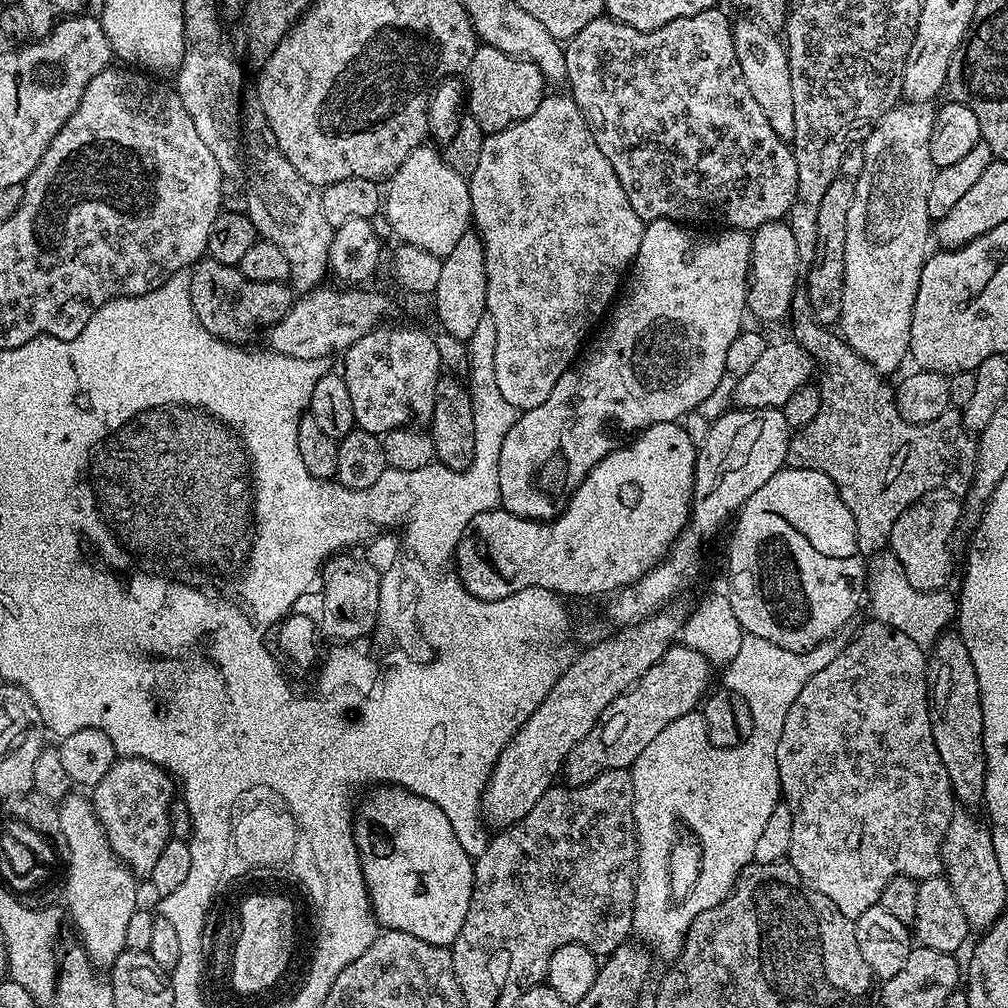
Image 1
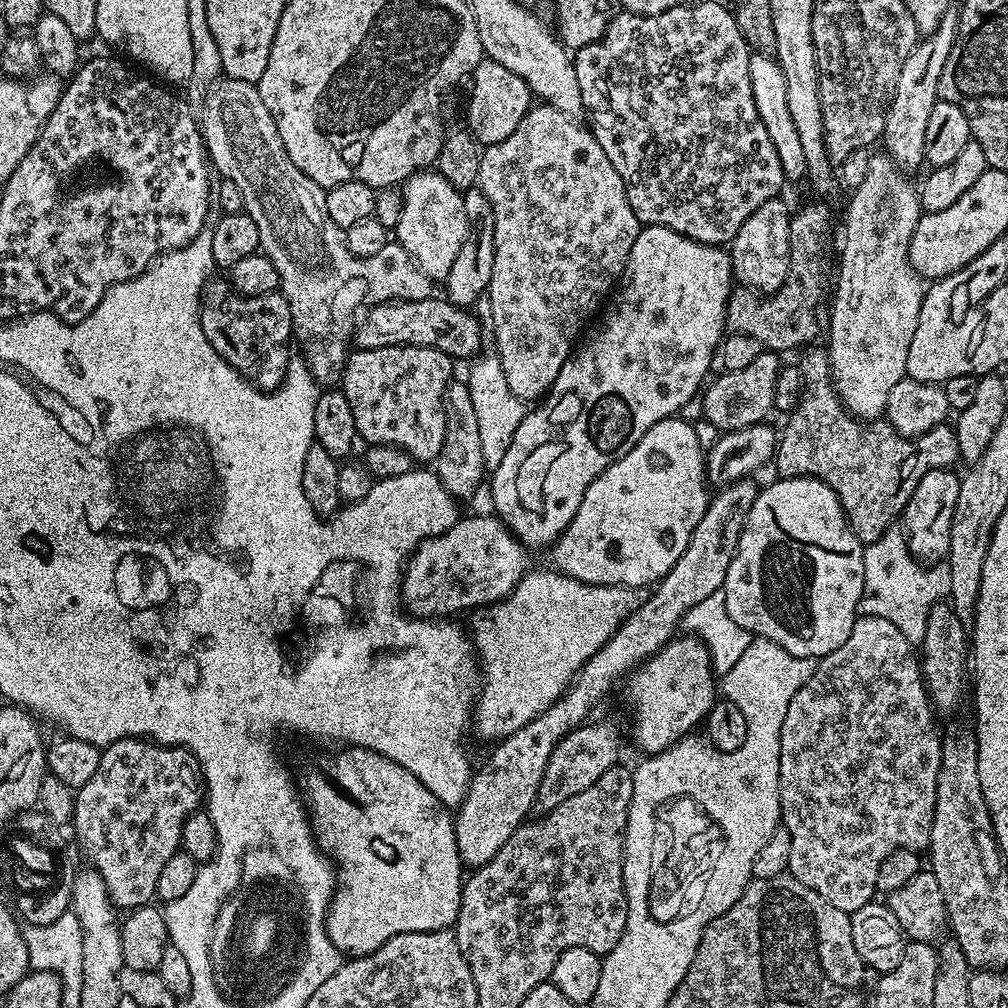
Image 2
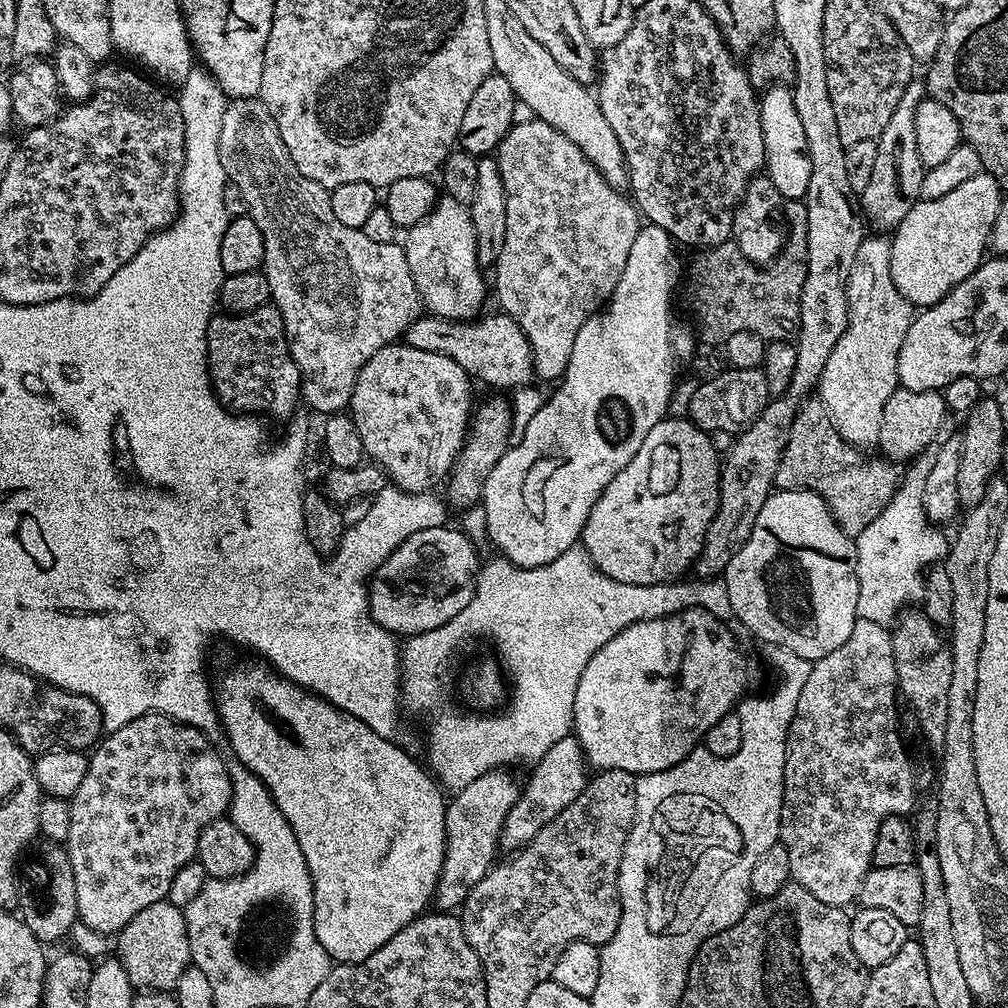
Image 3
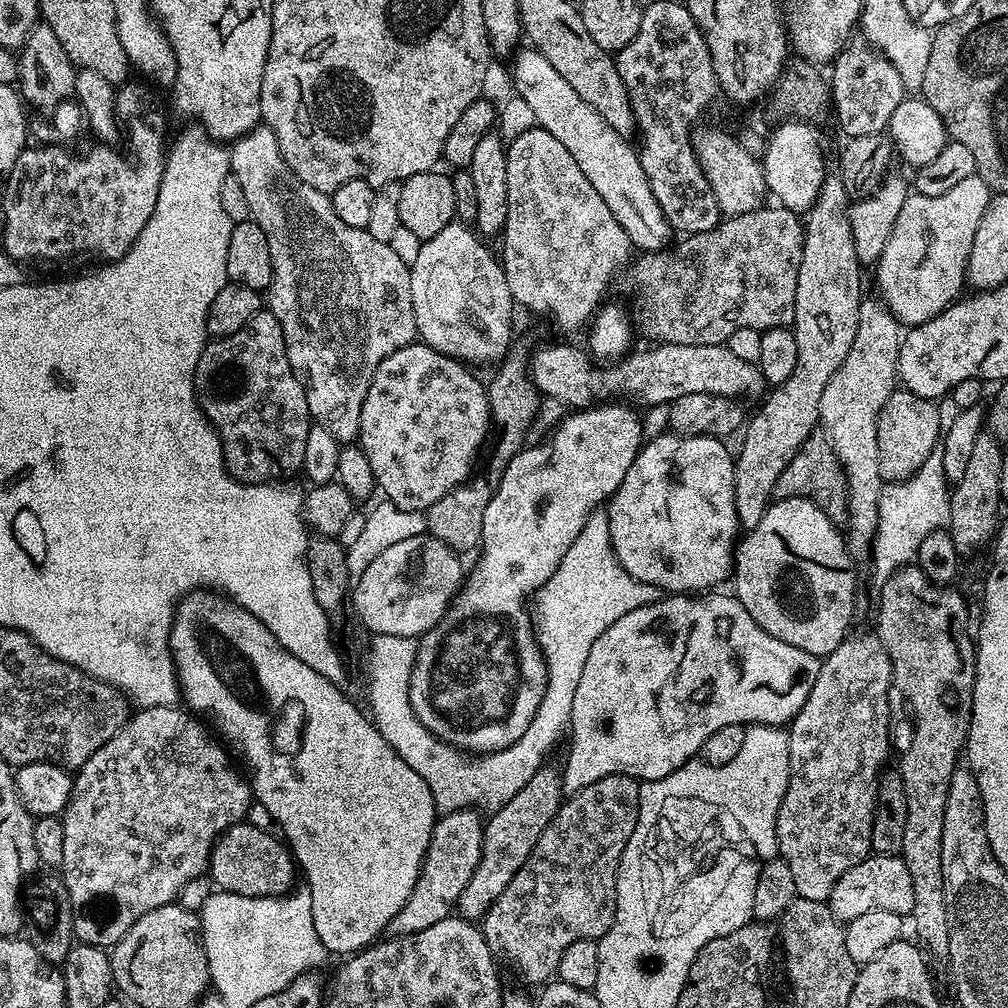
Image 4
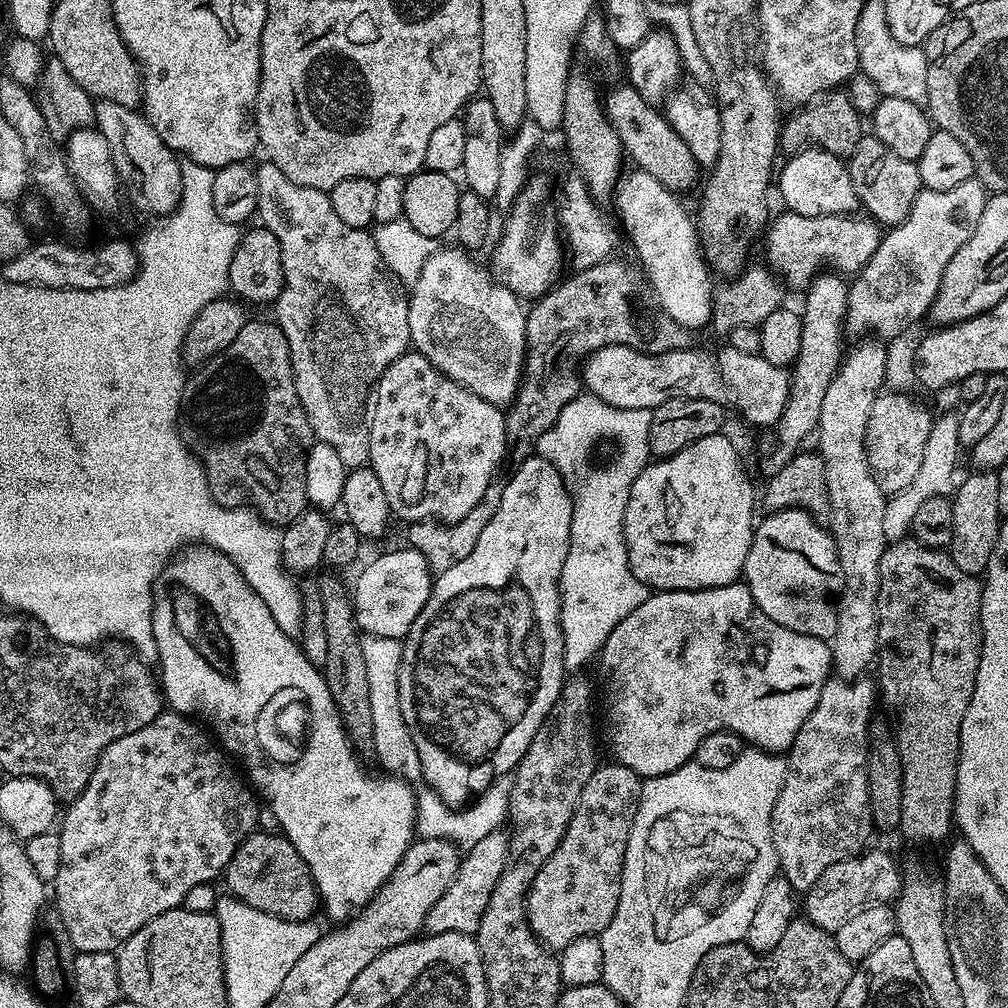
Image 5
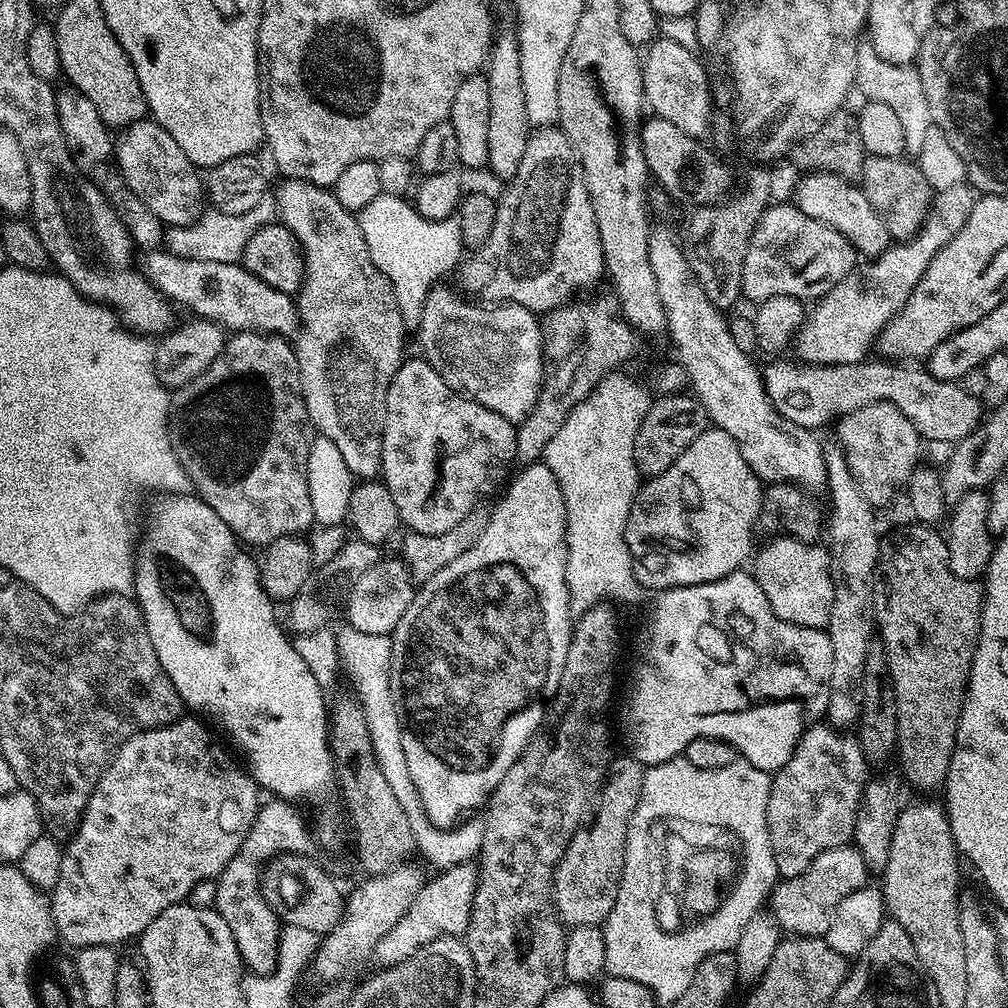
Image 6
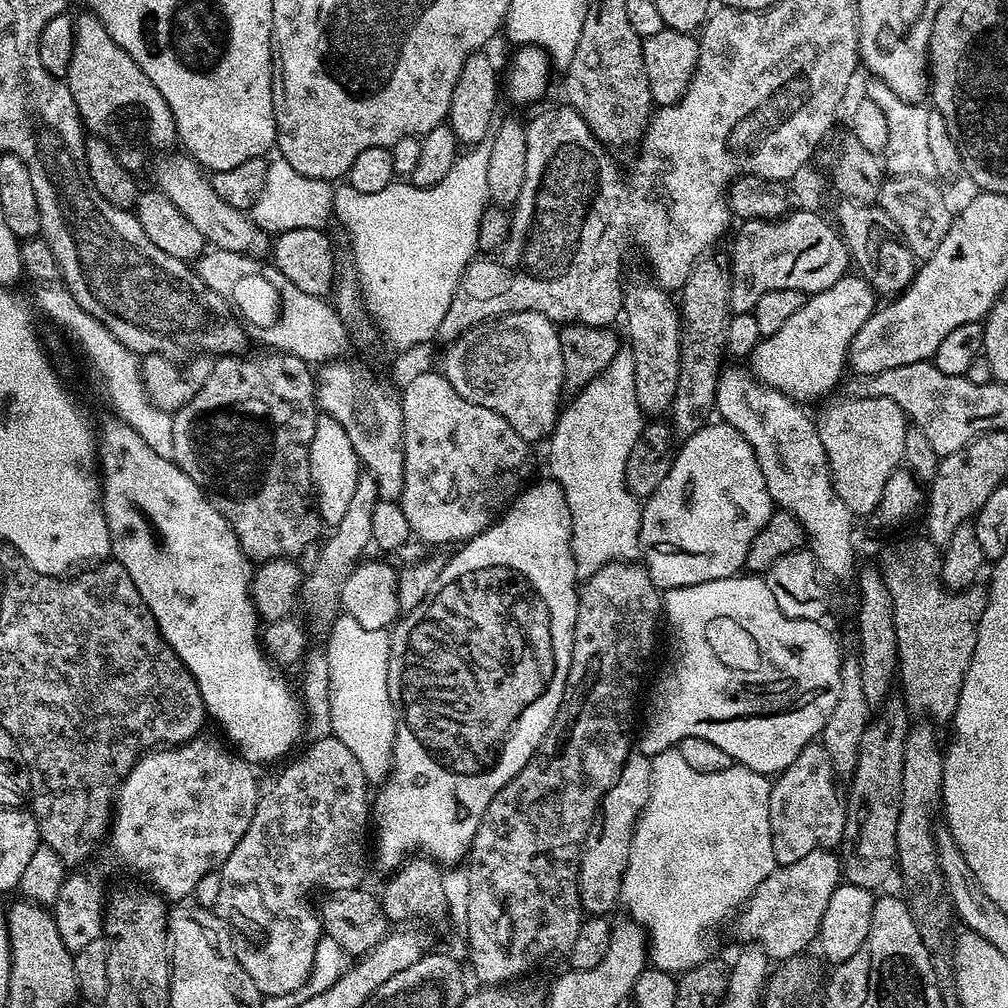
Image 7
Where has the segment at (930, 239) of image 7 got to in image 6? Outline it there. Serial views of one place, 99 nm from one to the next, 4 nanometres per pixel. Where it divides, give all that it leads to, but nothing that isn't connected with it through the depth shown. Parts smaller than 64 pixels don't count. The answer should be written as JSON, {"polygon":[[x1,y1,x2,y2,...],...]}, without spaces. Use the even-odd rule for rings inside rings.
{"polygon":[[871,156,865,159,860,175,860,187,870,204,886,228,898,242,917,236,924,227,924,219,928,217,928,209,932,206,933,191,930,182,922,174,919,165,904,158,894,159]]}

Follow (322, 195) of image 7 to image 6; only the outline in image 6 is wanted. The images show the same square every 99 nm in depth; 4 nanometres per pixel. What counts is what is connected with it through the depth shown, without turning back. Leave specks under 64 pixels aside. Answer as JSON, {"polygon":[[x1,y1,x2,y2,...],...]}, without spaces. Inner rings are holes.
{"polygon":[[266,198,241,216,234,214,222,214,215,210,205,211,193,224,187,224,181,228,169,227,166,232,166,248,175,256,181,256,187,260,213,260,214,262,226,262,235,264,243,261,246,242,262,226,273,223,277,219,275,203]]}

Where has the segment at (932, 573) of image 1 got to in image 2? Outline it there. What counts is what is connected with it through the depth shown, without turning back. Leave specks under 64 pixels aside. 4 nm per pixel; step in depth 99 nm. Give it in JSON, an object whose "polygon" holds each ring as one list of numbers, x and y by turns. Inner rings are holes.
{"polygon":[[935,468,922,474,922,482,914,486,914,494,910,494,907,506,902,513,902,531,910,554,915,560,943,561,950,550,950,526,954,518,954,502,958,502,960,476,952,468]]}

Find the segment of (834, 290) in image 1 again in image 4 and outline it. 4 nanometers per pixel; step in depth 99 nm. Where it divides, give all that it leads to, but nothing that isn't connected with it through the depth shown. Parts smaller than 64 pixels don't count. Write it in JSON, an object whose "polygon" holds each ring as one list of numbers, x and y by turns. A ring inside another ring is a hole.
{"polygon":[[761,206,754,209,750,214,740,214,721,219,719,224,710,230,687,233,683,238,671,245,667,250,639,253,640,257,633,259,632,284,636,287,636,305,630,308,630,316,634,321,634,328,648,339,648,342,656,344,673,344,674,346,714,346,715,344,727,345,730,334,734,330,758,330,764,332,768,328,786,328,794,322,794,290,798,290,798,270,802,266,802,246,804,245,804,225,801,217,779,206]]}

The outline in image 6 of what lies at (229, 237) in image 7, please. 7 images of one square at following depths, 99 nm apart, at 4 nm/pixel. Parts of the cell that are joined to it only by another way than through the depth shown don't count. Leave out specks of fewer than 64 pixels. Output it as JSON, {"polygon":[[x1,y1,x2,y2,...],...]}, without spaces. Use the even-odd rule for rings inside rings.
{"polygon":[[141,118,119,133,114,144,114,164,120,167,119,179,124,187,134,190,165,226,181,228,193,224,205,211,206,184,201,173,182,154,182,146,155,120]]}

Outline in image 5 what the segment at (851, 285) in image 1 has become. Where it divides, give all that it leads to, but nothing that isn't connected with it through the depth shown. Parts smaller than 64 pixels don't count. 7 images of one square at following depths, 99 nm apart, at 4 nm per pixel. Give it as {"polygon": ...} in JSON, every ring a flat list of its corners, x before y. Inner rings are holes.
{"polygon":[[864,338,856,349,843,357,842,363,830,386,826,390,826,398,822,398,822,410,818,425,820,448,818,455,824,459,826,470,826,490,830,494,830,535,836,544,838,562,842,566,844,586,840,590,836,606,836,632,832,635,832,672,841,680,858,680,865,675,868,667,873,667,878,656,878,590,880,575,878,566,882,562,882,554,886,547,884,535,884,505,886,494,878,486,872,473,872,467,866,454,864,435,866,422,870,416,870,406,874,406,877,396,885,387,884,375,888,372,888,352,883,343,876,338]]}

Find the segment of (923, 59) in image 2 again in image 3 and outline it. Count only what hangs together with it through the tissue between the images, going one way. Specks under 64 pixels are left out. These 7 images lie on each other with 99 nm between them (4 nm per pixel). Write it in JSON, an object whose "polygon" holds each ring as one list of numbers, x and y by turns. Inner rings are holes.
{"polygon":[[914,78,906,86,898,110,886,122,886,130,882,130,876,141,877,154,873,160,873,169,866,182,864,191,859,193,858,203,866,217,867,223,872,224,877,233,891,233,910,214,912,207,920,201,922,178,925,174,922,158,918,158,918,142,914,135,914,114,916,108,926,98,926,84,923,79]]}

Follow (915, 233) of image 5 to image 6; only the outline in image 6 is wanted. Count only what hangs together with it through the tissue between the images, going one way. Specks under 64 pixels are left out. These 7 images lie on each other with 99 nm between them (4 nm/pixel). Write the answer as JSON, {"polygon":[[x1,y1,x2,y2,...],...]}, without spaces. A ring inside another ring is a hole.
{"polygon":[[967,183,935,193,924,227,917,236,893,243,881,256,853,268,838,286,815,301,816,309,805,315,804,325,794,341,795,359,806,364,859,364,865,359,873,351,882,329,906,306,934,254,966,226,973,203,974,192]]}

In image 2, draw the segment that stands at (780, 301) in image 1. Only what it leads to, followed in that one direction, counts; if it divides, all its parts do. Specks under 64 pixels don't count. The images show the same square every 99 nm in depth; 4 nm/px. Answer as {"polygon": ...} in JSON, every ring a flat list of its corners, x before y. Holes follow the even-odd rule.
{"polygon":[[777,198,762,202,762,206,742,222,730,245,735,283,757,294,776,292,784,285,792,268,792,216,782,201]]}

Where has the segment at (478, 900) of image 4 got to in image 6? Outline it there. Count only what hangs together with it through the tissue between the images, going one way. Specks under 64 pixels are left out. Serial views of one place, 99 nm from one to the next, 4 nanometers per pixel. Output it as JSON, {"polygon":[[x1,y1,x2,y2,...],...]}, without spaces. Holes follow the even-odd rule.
{"polygon":[[469,862,447,868,436,874,433,880,431,877,422,886,422,890,418,890,418,894,414,898,414,902,410,902,406,914,402,914,402,918,398,918,394,930,390,930,390,934,386,934,386,938,382,938,382,942,378,942,378,946,374,946,371,959,377,960,380,968,389,968,398,962,406,962,406,958,418,954,418,950,422,950,422,946,426,946,430,942,463,937,468,931,472,913,477,871,477,865]]}

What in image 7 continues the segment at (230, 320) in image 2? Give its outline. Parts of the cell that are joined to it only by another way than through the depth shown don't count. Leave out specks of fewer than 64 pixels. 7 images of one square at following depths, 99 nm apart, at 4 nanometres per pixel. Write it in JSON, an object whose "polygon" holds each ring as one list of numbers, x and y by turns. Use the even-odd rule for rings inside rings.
{"polygon":[[275,350,267,353,269,356,252,356,241,354,239,356,221,356,216,360,214,370,210,370,210,378,202,382,202,390,186,402,172,416,172,447,170,456,174,463,186,473,198,487,204,489,204,495,209,502,222,514,222,518,228,520,228,525,234,530,238,542,244,553,248,555,249,561,263,562,265,560,283,560,285,558,299,557,305,548,317,543,316,535,320,532,320,512,312,501,312,488,314,481,310,470,310,442,314,438,316,429,316,417,318,405,316,402,316,381,313,369,302,358,291,356,288,352,277,352]]}

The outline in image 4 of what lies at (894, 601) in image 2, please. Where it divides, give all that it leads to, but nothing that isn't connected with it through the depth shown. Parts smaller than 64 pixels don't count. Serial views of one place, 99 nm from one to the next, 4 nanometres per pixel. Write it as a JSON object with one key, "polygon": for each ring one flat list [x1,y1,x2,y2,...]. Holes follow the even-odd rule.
{"polygon":[[930,450,930,458,918,466,910,478,885,483,878,498,876,536,872,539,872,576,876,582,889,580,899,569,916,559,916,551,926,534,941,531,950,518,950,482,942,470,942,450]]}

